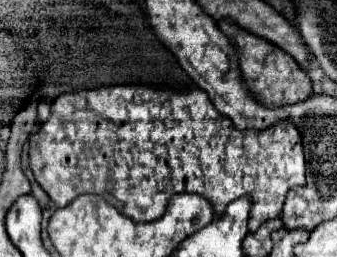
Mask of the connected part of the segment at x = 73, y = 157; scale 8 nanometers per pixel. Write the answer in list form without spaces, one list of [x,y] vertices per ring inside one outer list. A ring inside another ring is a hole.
[[[116,85],[116,87],[100,87],[94,91],[80,91],[80,93],[66,93],[60,95],[52,101],[50,105],[50,113],[52,117],[48,121],[44,121],[40,125],[40,129],[30,135],[30,167],[34,171],[36,181],[40,183],[40,187],[50,195],[50,199],[58,205],[64,207],[68,205],[74,197],[82,195],[82,193],[98,193],[104,199],[108,199],[108,203],[112,203],[114,207],[120,207],[120,211],[124,215],[130,215],[130,219],[134,221],[154,221],[158,217],[164,215],[166,203],[170,199],[170,195],[176,193],[202,193],[202,197],[210,199],[216,213],[220,215],[222,209],[226,209],[226,205],[242,195],[252,195],[252,211],[250,211],[250,231],[254,231],[254,227],[258,227],[258,223],[266,221],[266,219],[274,219],[274,215],[282,213],[282,205],[284,199],[288,195],[288,191],[296,185],[304,185],[306,183],[306,159],[304,159],[304,145],[302,145],[302,135],[298,131],[298,127],[290,121],[290,119],[282,119],[278,123],[274,123],[272,127],[266,129],[236,129],[234,123],[230,123],[228,117],[220,115],[216,111],[216,107],[210,103],[208,95],[202,93],[200,89],[184,89],[184,91],[176,91],[176,89],[164,89],[164,87],[154,87],[154,85]],[[106,115],[120,115],[120,121],[112,121]]]

